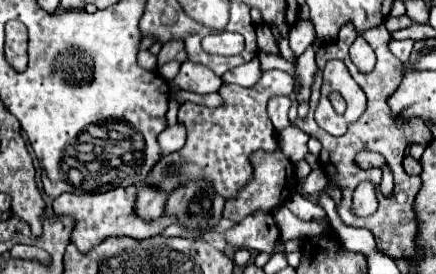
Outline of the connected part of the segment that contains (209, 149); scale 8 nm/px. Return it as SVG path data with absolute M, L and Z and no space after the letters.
M271 69L263 71L263 81L257 83L257 87L237 87L237 85L221 85L219 95L223 99L221 107L203 107L193 105L185 101L179 107L177 123L181 123L187 129L187 141L185 145L169 155L163 155L161 161L157 161L155 171L151 177L143 181L143 187L153 183L153 187L161 187L167 195L171 195L181 183L187 183L191 179L209 179L213 183L213 189L227 201L253 179L253 165L249 155L253 151L275 151L279 147L277 133L273 123L269 123L267 117L267 101L275 95L289 95L295 87L295 81L289 73Z

